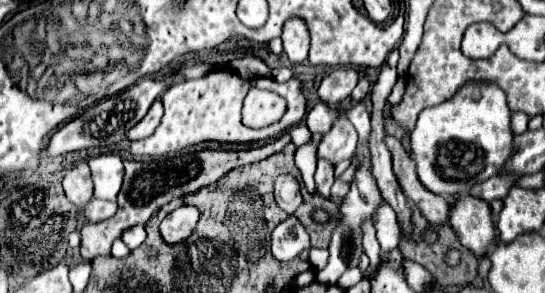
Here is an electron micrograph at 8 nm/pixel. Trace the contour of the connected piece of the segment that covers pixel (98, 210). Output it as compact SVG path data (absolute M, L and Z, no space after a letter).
M90 200L90 204L84 208L84 216L88 218L88 222L102 222L108 220L116 214L116 204L114 202L106 202L106 200Z

